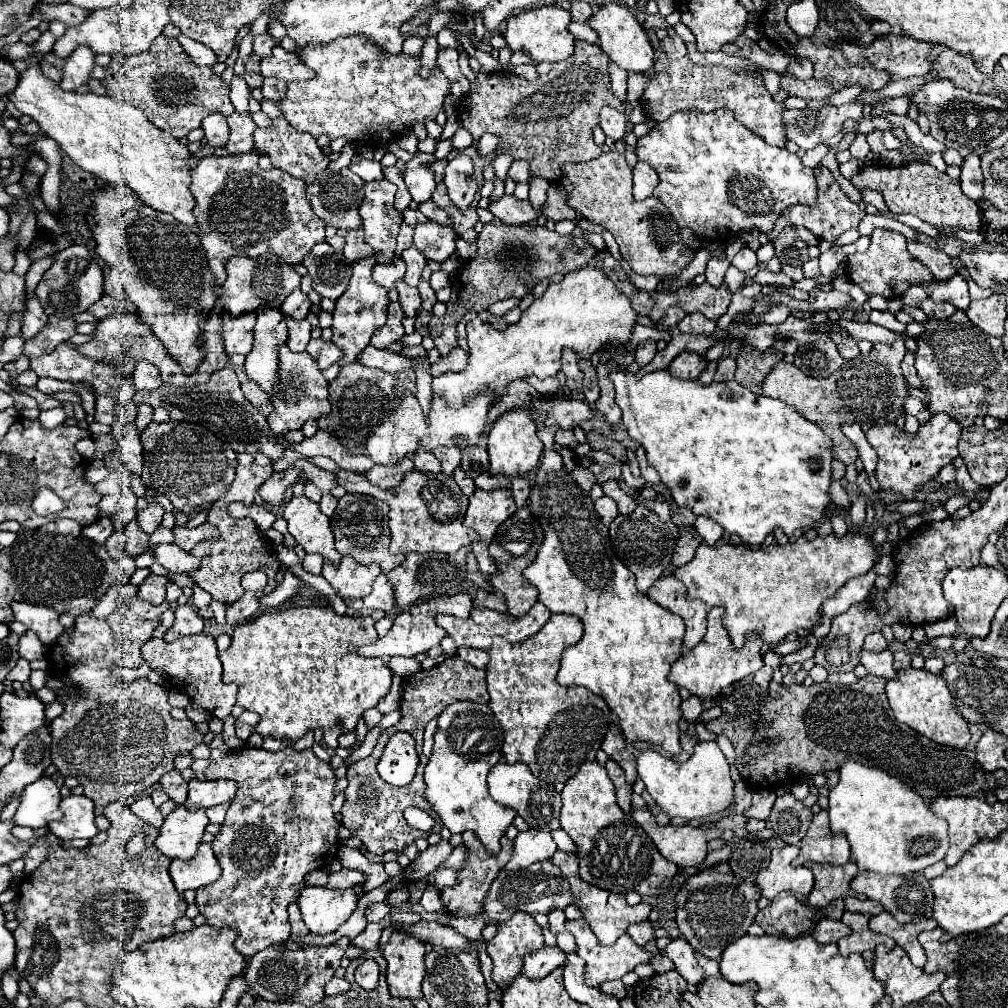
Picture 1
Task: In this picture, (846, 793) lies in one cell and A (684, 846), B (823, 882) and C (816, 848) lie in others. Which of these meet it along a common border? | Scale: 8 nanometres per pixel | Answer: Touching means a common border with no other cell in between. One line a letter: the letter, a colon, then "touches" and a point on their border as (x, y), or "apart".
A: apart
B: touches (856, 864)
C: touches (839, 834)

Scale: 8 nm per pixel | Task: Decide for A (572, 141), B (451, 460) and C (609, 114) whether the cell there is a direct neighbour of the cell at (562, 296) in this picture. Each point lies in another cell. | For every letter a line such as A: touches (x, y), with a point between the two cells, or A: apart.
A: apart
B: touches (442, 445)
C: apart

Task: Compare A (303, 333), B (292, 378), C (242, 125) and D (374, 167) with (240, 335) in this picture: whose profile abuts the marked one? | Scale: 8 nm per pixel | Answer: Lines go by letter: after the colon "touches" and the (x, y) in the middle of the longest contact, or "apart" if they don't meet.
A: apart
B: apart
C: apart
D: apart

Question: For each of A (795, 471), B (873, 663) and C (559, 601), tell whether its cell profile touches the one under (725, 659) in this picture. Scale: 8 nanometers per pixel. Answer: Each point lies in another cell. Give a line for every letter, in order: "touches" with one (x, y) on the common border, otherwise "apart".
A: apart
B: apart
C: touches (670, 669)

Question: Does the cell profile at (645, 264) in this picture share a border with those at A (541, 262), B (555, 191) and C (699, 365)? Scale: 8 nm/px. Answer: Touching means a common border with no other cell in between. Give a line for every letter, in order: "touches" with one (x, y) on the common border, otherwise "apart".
A: apart
B: touches (567, 202)
C: apart

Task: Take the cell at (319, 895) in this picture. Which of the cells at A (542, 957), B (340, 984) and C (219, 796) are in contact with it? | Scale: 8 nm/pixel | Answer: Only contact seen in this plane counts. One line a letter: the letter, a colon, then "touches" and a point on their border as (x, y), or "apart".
A: apart
B: apart
C: apart

